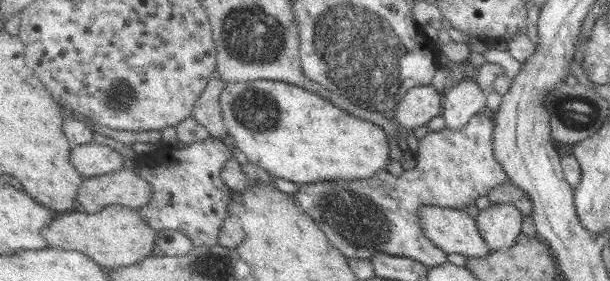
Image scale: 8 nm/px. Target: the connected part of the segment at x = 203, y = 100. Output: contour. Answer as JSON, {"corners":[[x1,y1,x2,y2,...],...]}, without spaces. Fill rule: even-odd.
{"corners":[[221,78,210,79,205,91,195,106,192,117,210,133,210,136,221,138,230,133,224,120,221,96,227,82]]}

